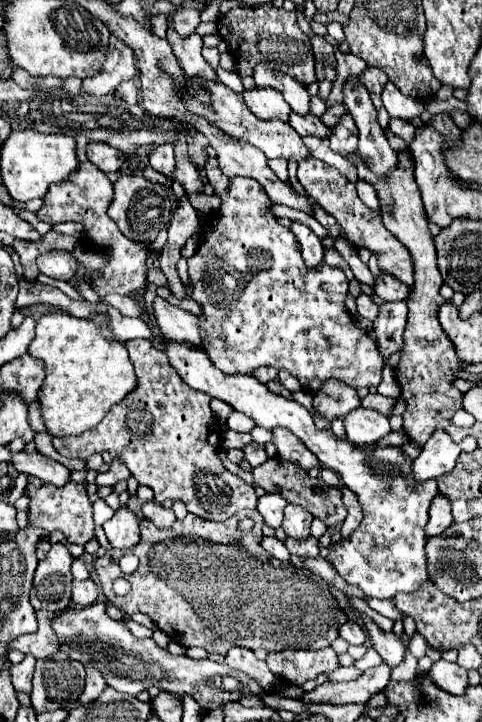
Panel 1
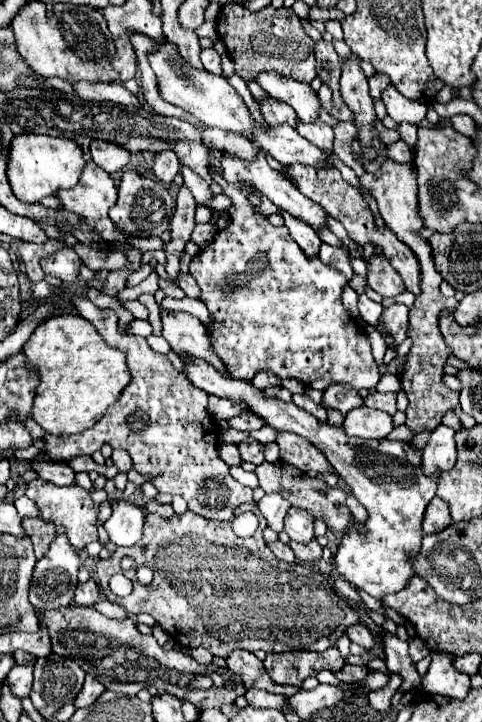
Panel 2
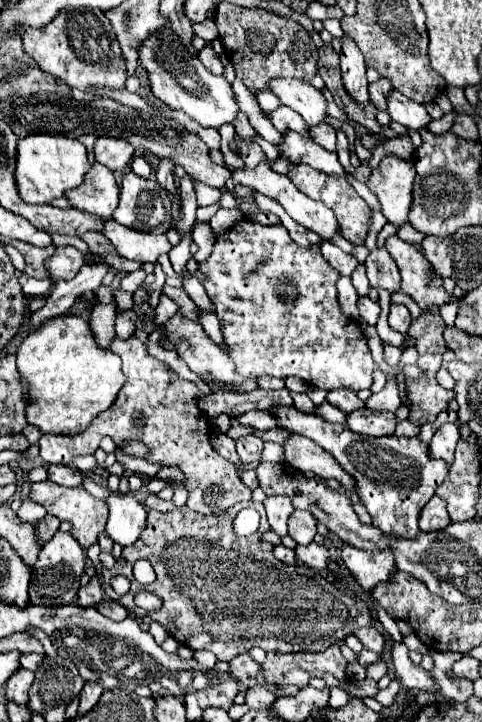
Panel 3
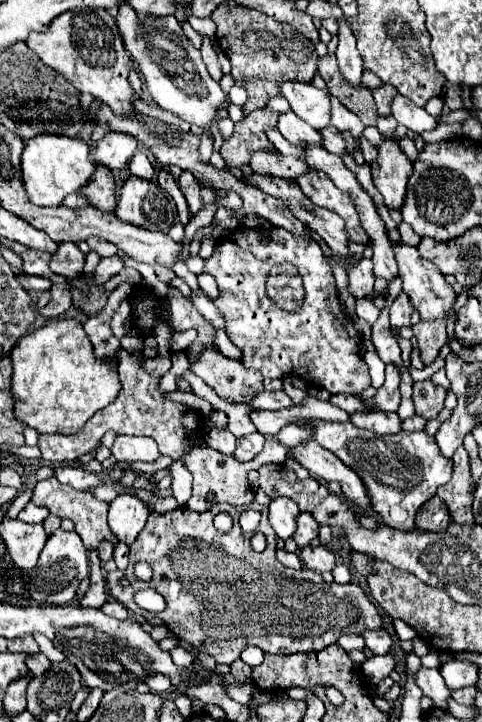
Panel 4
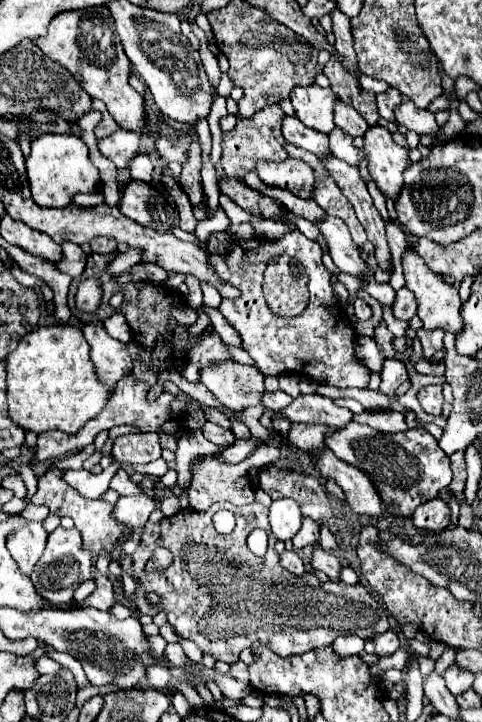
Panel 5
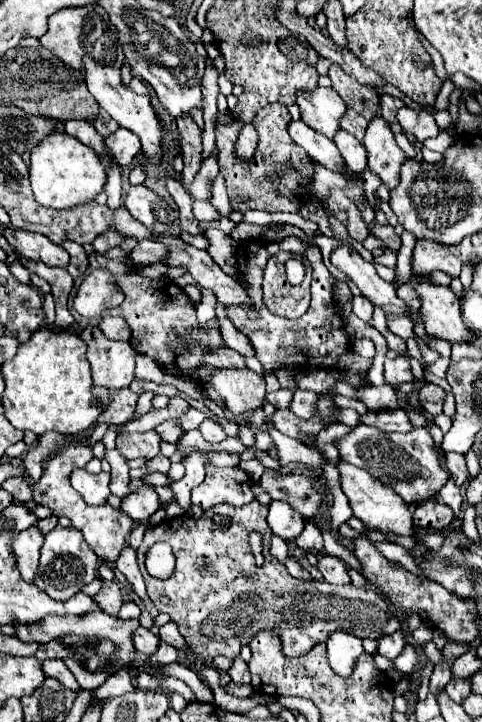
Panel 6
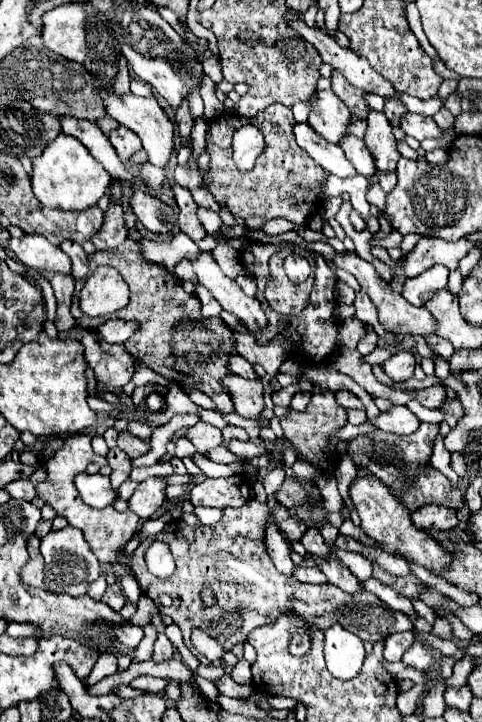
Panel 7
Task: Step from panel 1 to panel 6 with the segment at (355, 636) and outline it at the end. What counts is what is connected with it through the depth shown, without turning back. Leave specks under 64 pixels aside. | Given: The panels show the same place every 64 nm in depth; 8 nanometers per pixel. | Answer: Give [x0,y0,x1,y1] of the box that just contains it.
[378,632,406,660]

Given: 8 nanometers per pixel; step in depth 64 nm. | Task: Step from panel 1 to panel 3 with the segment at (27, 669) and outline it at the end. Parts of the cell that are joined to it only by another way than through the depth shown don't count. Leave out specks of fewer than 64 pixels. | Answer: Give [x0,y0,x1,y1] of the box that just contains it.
[6,668,34,704]

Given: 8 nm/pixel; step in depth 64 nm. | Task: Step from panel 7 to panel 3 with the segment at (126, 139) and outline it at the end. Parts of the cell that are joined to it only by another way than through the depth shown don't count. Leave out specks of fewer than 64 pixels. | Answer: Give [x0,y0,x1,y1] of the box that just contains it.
[94,136,134,172]

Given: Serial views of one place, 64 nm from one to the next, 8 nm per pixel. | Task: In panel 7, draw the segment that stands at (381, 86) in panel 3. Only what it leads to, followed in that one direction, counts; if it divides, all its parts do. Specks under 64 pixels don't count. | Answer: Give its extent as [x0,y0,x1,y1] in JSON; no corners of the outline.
[384,100,408,128]

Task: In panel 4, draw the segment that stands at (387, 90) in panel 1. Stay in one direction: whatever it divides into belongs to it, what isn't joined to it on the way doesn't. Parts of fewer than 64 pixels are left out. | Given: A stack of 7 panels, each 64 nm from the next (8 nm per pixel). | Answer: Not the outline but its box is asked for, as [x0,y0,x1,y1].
[392,96,436,134]

